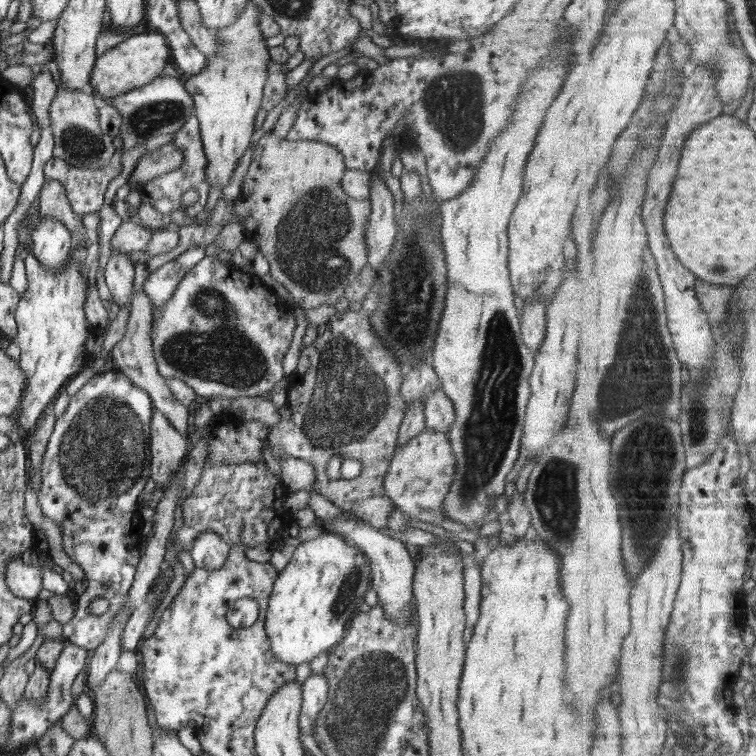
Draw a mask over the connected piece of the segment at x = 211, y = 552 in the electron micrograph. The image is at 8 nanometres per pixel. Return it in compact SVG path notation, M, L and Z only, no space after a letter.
M212 529L200 533L194 539L194 547L190 550L196 567L216 570L226 562L230 545Z

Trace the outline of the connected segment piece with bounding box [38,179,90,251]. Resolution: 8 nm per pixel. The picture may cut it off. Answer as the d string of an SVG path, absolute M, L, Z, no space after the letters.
M45 180L40 190L39 216L58 220L73 235L76 247L83 251L90 245L83 222L73 213L64 185L58 180Z

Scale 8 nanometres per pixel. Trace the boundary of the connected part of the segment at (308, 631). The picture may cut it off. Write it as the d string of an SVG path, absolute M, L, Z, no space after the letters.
M325 527L320 536L302 541L295 549L288 564L279 572L269 596L264 629L270 639L270 647L276 659L294 666L311 662L322 652L342 641L350 619L359 615L358 607L364 601L364 595L371 588L372 569L368 557L362 549L350 541L329 532Z

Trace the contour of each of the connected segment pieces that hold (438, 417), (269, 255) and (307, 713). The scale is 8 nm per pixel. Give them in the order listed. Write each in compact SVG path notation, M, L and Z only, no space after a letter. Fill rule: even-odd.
M441 388L436 389L426 398L424 416L426 429L446 434L450 432L450 425L456 419L456 412L452 400Z
M265 133L255 146L253 155L251 158L248 172L243 178L243 186L238 198L234 199L234 211L236 211L236 219L232 223L238 223L244 228L244 233L248 241L254 242L258 251L264 254L264 257L268 259L270 263L270 273L278 283L281 283L286 288L287 292L297 301L297 306L302 309L313 309L318 306L334 306L346 292L345 288L351 286L353 283L360 281L360 274L362 269L368 264L368 251L367 245L364 244L364 232L360 230L360 224L364 222L358 222L358 226L352 226L352 222L348 219L348 200L350 198L345 194L342 188L341 182L344 173L347 171L342 152L330 144L324 144L324 142L316 142L314 140L300 140L300 141L288 141L286 138L279 140L276 136L271 136L270 133ZM352 234L358 236L358 250L354 250L354 238Z
M314 674L304 680L301 686L301 708L299 728L314 734L315 719L326 705L328 698L328 679L323 674Z

